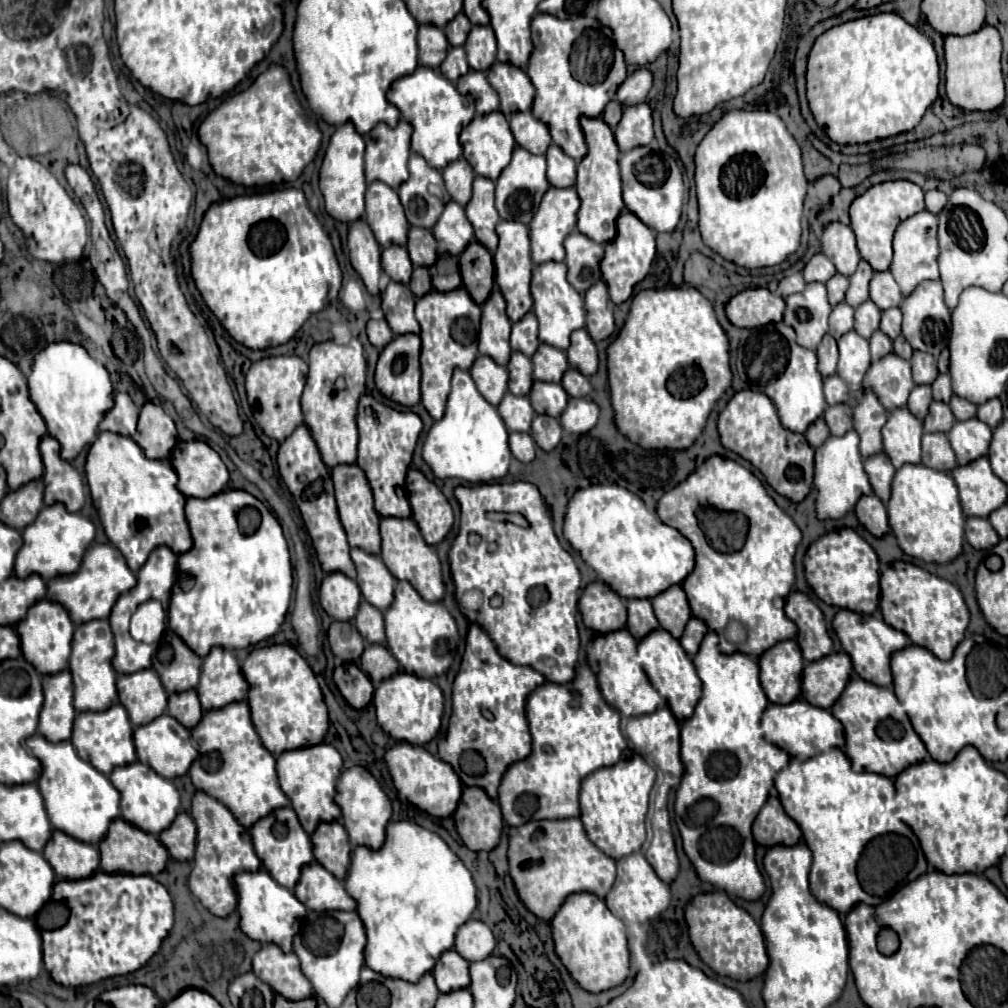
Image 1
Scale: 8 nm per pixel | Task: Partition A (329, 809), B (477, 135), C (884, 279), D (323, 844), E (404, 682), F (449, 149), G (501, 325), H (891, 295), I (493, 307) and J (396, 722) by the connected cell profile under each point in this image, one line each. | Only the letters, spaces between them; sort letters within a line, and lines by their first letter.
A
B
C H
D
E J
F
G I

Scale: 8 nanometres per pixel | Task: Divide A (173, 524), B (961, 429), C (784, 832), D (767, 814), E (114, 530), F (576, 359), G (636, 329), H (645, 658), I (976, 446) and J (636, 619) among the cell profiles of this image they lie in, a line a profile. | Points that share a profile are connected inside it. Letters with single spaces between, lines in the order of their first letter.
A E
B I
C D
F
G
H
J

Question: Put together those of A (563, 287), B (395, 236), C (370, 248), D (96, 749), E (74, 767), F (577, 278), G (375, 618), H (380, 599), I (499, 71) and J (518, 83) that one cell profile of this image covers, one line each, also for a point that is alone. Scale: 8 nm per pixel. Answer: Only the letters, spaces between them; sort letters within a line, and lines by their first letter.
A
B
C
D
E
F
G
H
I J

